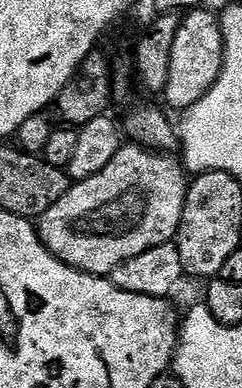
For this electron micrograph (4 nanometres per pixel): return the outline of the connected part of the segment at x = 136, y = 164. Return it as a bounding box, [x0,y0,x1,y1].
[39,143,189,277]

